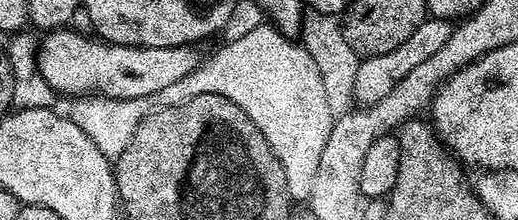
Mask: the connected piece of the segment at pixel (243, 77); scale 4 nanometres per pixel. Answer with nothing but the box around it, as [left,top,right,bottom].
[68,23,334,197]

